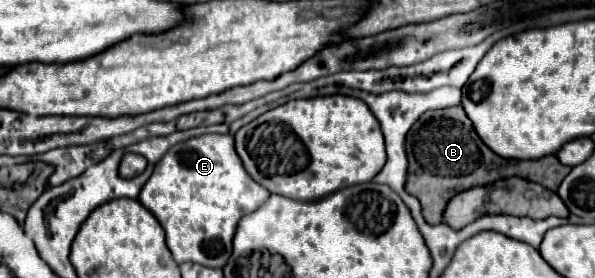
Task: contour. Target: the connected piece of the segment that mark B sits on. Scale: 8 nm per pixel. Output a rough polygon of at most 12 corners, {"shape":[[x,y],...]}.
{"shape":[[463,107],[423,113],[407,133],[407,193],[427,223],[471,187],[523,177],[557,191],[555,155],[511,161]]}

